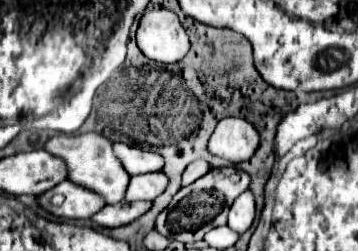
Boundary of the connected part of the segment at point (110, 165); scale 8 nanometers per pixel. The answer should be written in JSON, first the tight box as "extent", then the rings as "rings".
{"extent":[45,132,131,204],"rings":[[[99,132],[71,134],[71,136],[69,134],[57,134],[45,144],[45,150],[67,162],[71,182],[77,182],[79,186],[97,190],[97,194],[101,194],[107,204],[117,204],[125,198],[131,176],[129,176],[129,172],[125,172],[121,162],[117,162],[117,156],[113,154],[113,140],[105,138]]]}

